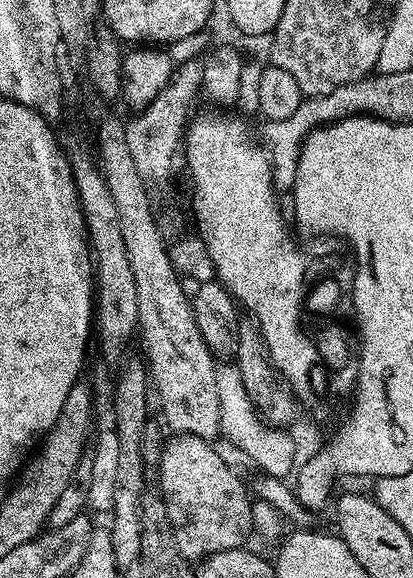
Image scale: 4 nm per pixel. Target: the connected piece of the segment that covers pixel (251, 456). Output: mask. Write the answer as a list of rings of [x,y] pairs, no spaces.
[[[234,365],[218,371],[217,396],[219,397],[219,434],[227,442],[232,442],[249,461],[262,473],[271,477],[286,479],[293,471],[293,440],[286,429],[276,428],[262,421],[251,405],[241,384],[241,376]]]

